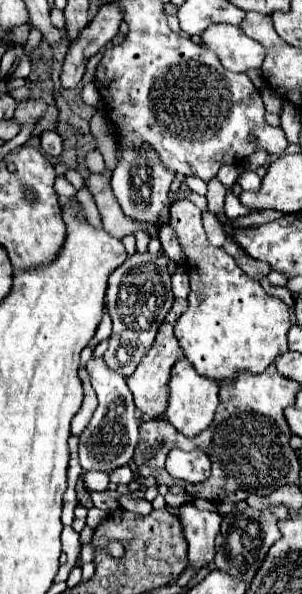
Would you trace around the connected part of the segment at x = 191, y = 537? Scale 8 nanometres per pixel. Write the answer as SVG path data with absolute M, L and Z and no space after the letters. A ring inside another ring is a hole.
M194 504L178 508L178 518L188 542L188 566L206 566L216 556L214 538L220 530L222 516L210 510L198 510Z

